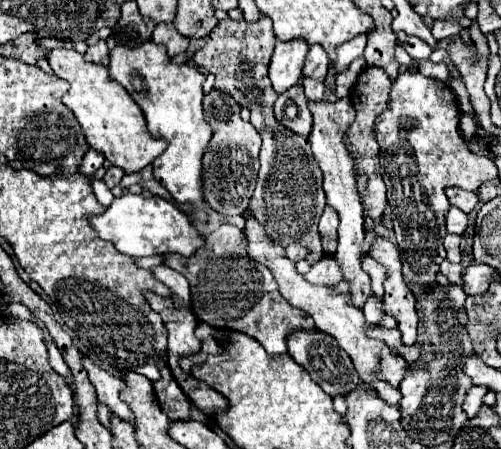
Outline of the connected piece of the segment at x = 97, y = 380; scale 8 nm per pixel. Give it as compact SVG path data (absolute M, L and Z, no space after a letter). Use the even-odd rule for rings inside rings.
M84 357L84 369L88 371L90 383L96 387L98 401L104 403L122 421L134 425L134 415L132 415L130 407L120 399L120 391L124 389L124 381L114 377L114 375L110 375L110 373L106 373L98 365L94 365L88 357Z

